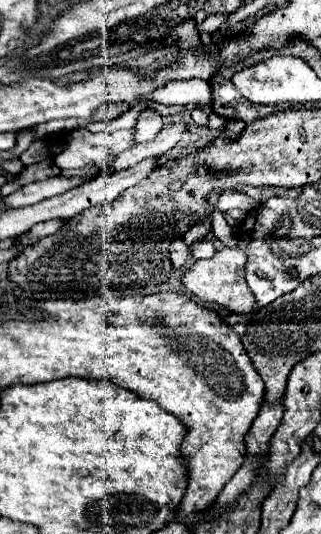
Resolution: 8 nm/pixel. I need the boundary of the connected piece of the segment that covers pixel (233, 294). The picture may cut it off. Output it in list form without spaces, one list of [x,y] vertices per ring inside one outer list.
[[[221,248],[215,252],[213,258],[197,260],[187,270],[181,282],[191,294],[195,294],[205,302],[217,302],[235,314],[251,316],[255,312],[257,302],[255,302],[255,296],[251,294],[251,288],[245,282],[245,264],[247,264],[247,254],[243,254],[241,248]]]

